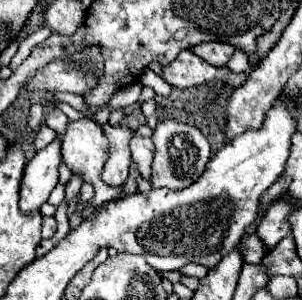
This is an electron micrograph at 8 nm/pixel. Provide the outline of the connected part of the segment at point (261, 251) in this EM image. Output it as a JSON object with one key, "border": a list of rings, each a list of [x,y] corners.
{"border":[[[254,233],[244,241],[244,261],[246,263],[260,263],[264,259],[264,255],[268,253],[266,245],[260,241],[260,237]]]}

